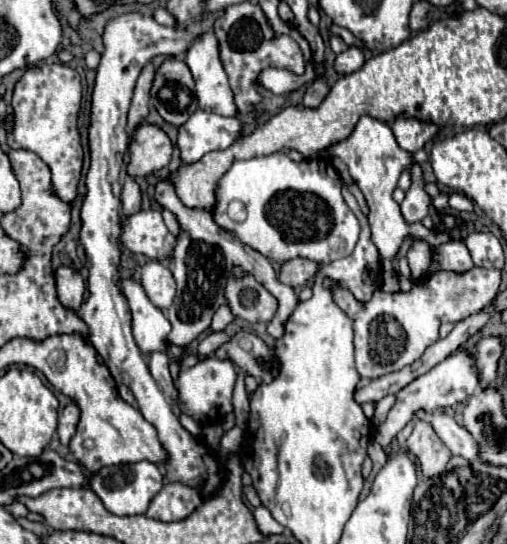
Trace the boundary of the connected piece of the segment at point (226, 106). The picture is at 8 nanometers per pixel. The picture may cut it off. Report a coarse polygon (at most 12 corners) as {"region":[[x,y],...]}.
{"region":[[211,31],[187,53],[199,109],[237,115]]}

